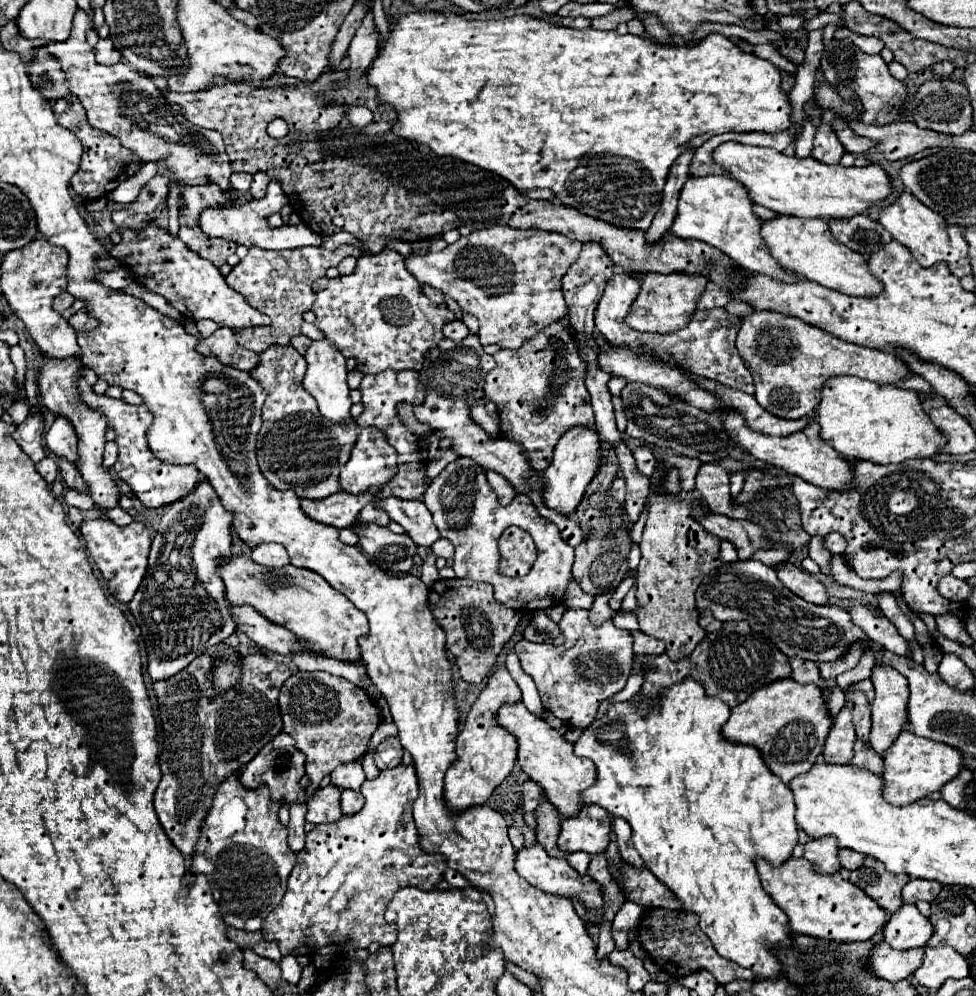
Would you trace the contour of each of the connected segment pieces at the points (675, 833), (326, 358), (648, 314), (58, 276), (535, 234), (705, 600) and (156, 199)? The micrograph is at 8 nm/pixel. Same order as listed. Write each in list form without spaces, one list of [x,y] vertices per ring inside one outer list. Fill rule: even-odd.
[[[682,680],[680,684],[674,684],[672,688],[668,688],[668,692],[664,692],[664,696],[660,696],[660,712],[652,712],[652,716],[640,716],[640,712],[636,712],[636,708],[632,708],[630,700],[612,704],[606,710],[606,714],[602,716],[600,726],[598,728],[594,728],[594,726],[586,728],[580,736],[580,740],[574,744],[574,754],[582,756],[582,758],[590,758],[598,768],[596,784],[592,788],[584,790],[580,796],[586,804],[598,804],[598,806],[606,808],[612,816],[620,816],[620,818],[628,820],[628,824],[632,826],[634,848],[640,852],[648,870],[662,884],[666,884],[682,902],[686,902],[684,910],[700,916],[702,932],[712,940],[716,952],[722,958],[732,960],[738,966],[752,968],[754,974],[760,976],[760,978],[778,978],[782,970],[780,970],[778,958],[772,954],[772,948],[790,942],[788,940],[790,938],[790,924],[788,924],[786,914],[764,892],[754,862],[760,856],[760,858],[766,858],[772,864],[782,864],[784,860],[788,860],[792,856],[792,850],[798,844],[798,826],[796,826],[796,820],[794,820],[794,800],[792,800],[792,792],[788,790],[788,786],[776,774],[772,774],[772,770],[764,764],[764,758],[760,756],[758,748],[748,746],[748,744],[736,744],[736,742],[730,742],[722,736],[722,726],[726,724],[728,718],[730,718],[728,706],[722,700],[706,696],[704,688],[700,684],[696,684],[696,680]]]
[[[316,340],[310,344],[310,348],[304,354],[308,370],[304,376],[304,390],[316,400],[320,414],[324,418],[328,418],[330,422],[338,424],[342,420],[346,420],[350,416],[350,388],[346,384],[346,358],[340,354],[340,350],[336,348],[336,344],[332,344],[330,340]]]
[[[646,274],[642,278],[642,290],[632,304],[632,312],[626,318],[628,326],[632,330],[652,334],[670,334],[684,328],[684,324],[692,320],[692,312],[696,312],[696,304],[706,290],[706,284],[708,278],[702,274]]]
[[[36,238],[20,250],[4,254],[2,260],[2,294],[16,318],[20,318],[30,332],[32,340],[46,358],[78,358],[82,356],[80,346],[76,344],[76,330],[52,310],[54,298],[68,286],[68,252],[60,246],[50,244],[46,238]]]
[[[496,224],[460,236],[458,242],[442,252],[428,252],[426,256],[410,254],[406,266],[418,282],[452,296],[462,310],[480,320],[478,336],[482,346],[496,344],[516,350],[524,340],[568,314],[560,280],[576,262],[580,248],[582,242],[556,232],[516,230]]]
[[[758,560],[722,564],[716,572],[710,572],[696,592],[696,608],[698,612],[712,610],[720,622],[746,620],[752,630],[772,638],[786,656],[800,656],[814,662],[834,662],[848,652],[854,640],[866,640],[866,634],[852,624],[844,608],[808,604],[778,580],[774,568]]]
[[[156,174],[140,192],[140,196],[128,204],[126,208],[117,210],[112,214],[112,222],[116,228],[130,228],[140,230],[144,224],[154,222],[160,212],[166,208],[166,196],[168,196],[168,176]]]

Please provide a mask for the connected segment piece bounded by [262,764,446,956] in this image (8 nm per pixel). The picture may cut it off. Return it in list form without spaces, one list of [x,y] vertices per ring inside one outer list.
[[[396,766],[382,770],[378,778],[362,784],[362,796],[366,798],[364,808],[354,816],[342,816],[334,824],[320,824],[306,834],[306,846],[300,852],[296,866],[288,878],[288,890],[282,902],[264,920],[264,940],[278,942],[282,956],[310,956],[330,944],[354,942],[366,948],[372,942],[380,946],[392,946],[396,942],[398,928],[384,920],[384,910],[394,892],[402,886],[416,886],[424,890],[436,888],[446,870],[444,856],[426,854],[420,848],[420,836],[414,826],[412,805],[418,796],[418,778],[414,766]]]

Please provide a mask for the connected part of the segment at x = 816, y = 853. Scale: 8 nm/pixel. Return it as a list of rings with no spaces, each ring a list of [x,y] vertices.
[[[824,836],[804,844],[804,858],[816,864],[822,874],[834,874],[842,868],[838,860],[838,844],[834,836]]]

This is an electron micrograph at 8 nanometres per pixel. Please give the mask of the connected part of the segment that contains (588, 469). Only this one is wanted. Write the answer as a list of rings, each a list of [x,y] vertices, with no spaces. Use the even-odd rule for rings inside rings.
[[[572,428],[564,434],[564,438],[558,442],[558,446],[554,448],[554,458],[550,462],[550,466],[544,472],[544,504],[552,510],[556,510],[558,514],[570,516],[576,506],[580,504],[586,486],[590,484],[590,480],[594,478],[598,464],[600,464],[600,444],[598,444],[598,434],[588,430],[588,428]]]

